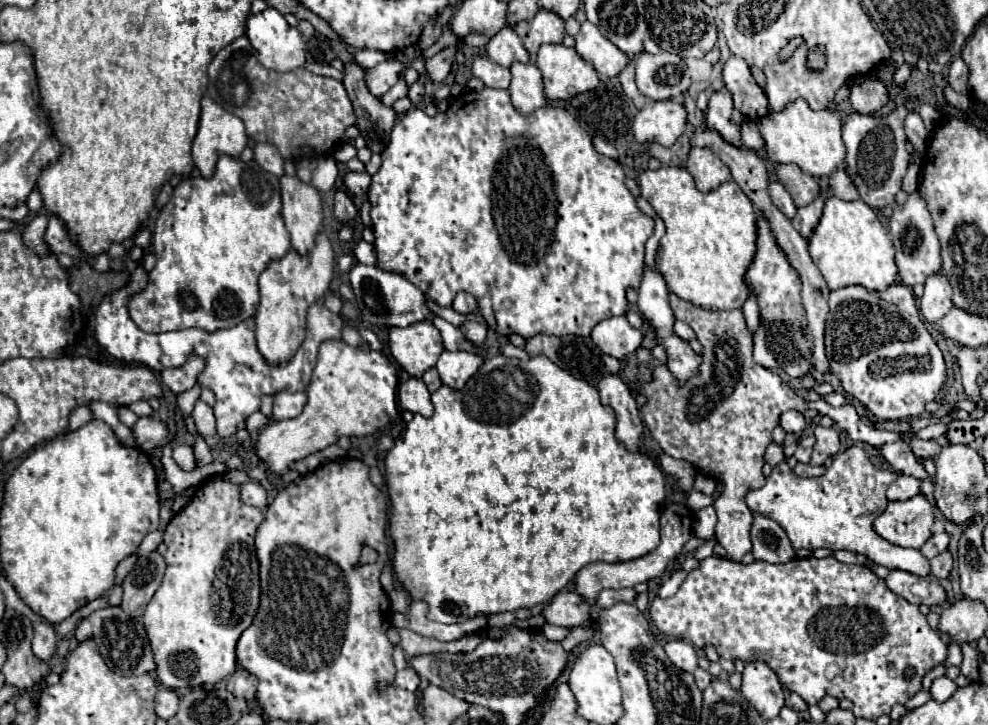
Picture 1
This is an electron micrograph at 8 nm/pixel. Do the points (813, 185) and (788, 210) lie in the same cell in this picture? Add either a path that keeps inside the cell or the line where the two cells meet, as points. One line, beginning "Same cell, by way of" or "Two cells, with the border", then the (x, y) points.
Two cells, with the border (776, 179), (779, 179), (789, 191), (798, 209)

